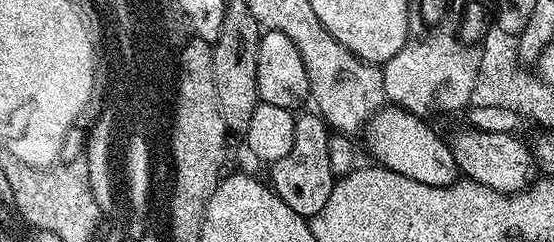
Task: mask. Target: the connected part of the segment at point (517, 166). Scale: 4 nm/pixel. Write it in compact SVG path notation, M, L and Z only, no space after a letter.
M464 128L461 134L450 138L460 174L469 182L486 184L486 188L494 188L503 194L514 194L527 187L537 177L538 163L531 149L525 143L523 146L516 137L515 133L482 132L475 128Z

